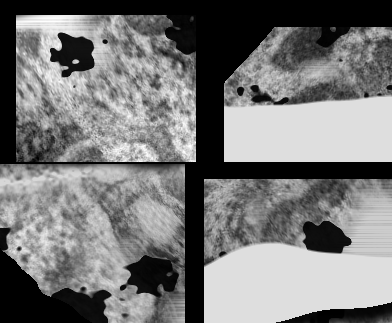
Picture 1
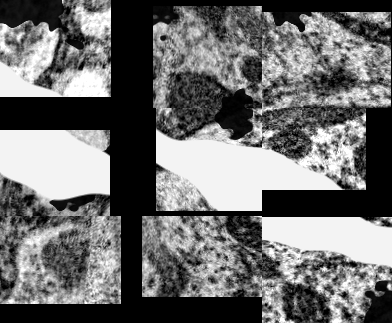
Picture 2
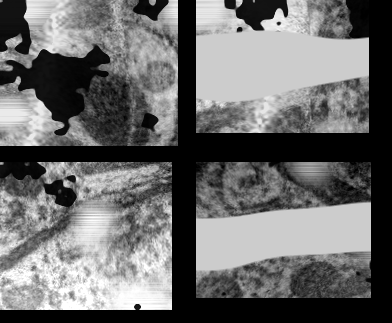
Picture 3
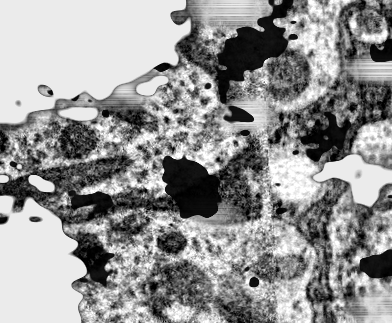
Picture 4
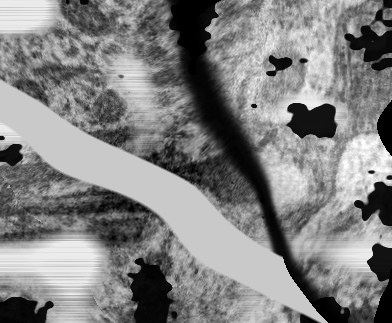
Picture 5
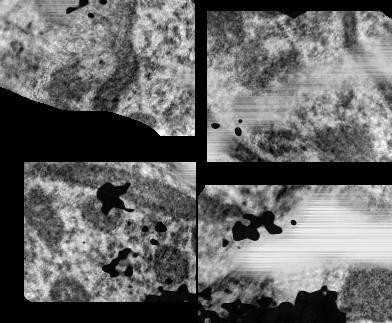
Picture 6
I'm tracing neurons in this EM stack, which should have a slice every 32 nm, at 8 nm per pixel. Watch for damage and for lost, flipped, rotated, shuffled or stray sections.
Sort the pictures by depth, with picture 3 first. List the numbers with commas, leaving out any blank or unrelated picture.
3, 1, 2, 6, 4, 5

